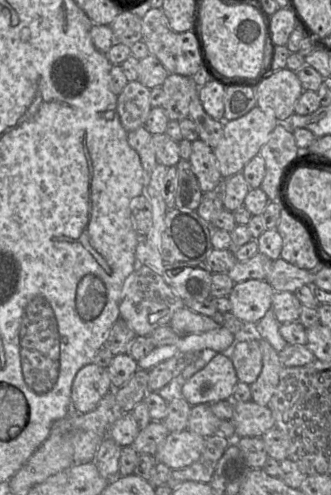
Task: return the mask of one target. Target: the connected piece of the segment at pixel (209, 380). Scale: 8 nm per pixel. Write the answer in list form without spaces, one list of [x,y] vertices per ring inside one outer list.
[[[216,353],[205,367],[182,383],[182,397],[191,406],[230,400],[238,382],[229,356]]]

